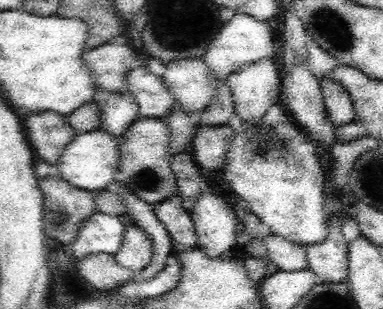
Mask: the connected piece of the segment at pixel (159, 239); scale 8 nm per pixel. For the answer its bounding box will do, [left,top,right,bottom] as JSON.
[120,186,174,280]

